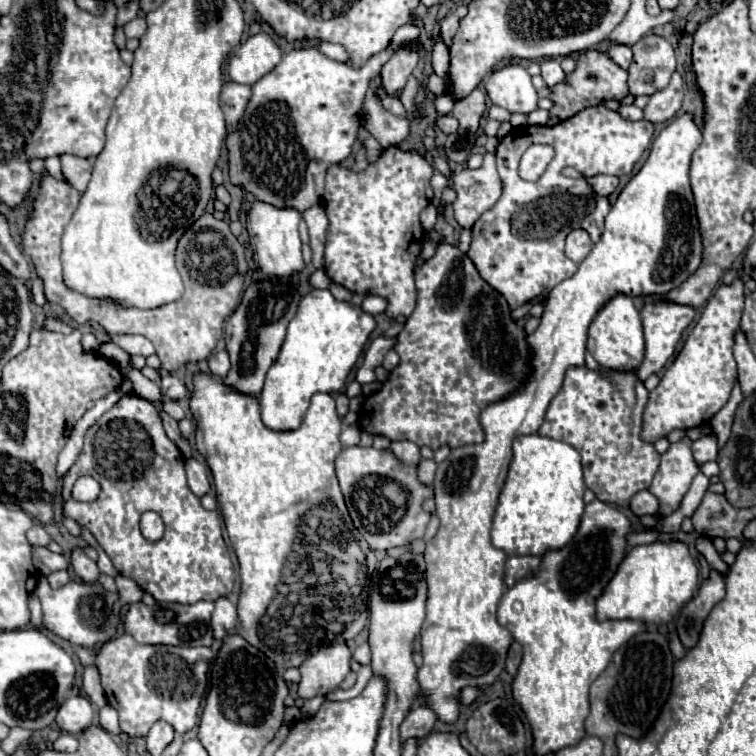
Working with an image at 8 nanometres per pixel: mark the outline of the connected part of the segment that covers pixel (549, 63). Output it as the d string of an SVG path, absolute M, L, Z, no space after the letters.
M556 58L542 62L542 78L546 80L548 86L554 86L554 84L560 84L562 80L566 80L566 74L560 68L560 62Z

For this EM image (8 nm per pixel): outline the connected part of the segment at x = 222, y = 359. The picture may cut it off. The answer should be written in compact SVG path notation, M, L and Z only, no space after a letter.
M220 350L220 352L214 352L210 358L208 358L208 364L210 364L210 372L218 378L224 378L226 372L230 370L230 358L228 358L228 352L226 350Z

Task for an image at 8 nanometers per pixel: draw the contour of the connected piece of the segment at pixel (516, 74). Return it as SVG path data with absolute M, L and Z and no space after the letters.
M510 64L510 66L506 66L506 68L502 68L502 70L494 72L494 74L490 74L486 78L486 92L488 92L488 98L492 100L492 104L506 108L510 114L518 112L518 114L526 114L528 116L530 112L538 108L538 92L532 86L530 74L520 64Z

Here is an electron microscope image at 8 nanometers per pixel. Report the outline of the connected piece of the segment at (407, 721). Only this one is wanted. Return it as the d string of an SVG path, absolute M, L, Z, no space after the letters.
M426 706L416 708L400 724L400 742L404 744L410 738L422 740L424 736L428 736L432 732L434 724L436 724L436 714L430 708L426 708Z

